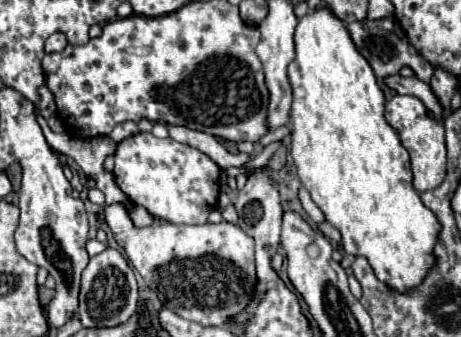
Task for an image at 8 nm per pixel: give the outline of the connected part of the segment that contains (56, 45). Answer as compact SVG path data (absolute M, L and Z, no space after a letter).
M54 33L54 35L50 35L50 37L46 39L44 51L46 51L46 53L58 53L58 51L62 51L66 45L68 45L66 37L64 37L62 33Z

